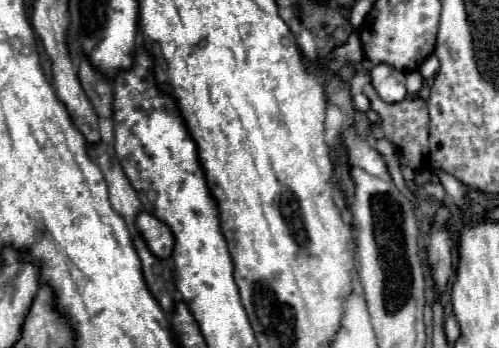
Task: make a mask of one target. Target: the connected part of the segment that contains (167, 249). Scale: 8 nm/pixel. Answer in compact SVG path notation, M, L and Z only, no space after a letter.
M139 213L135 221L135 229L145 239L145 245L151 249L151 253L159 259L169 259L173 253L173 235L167 225L163 225L157 217L151 213Z

